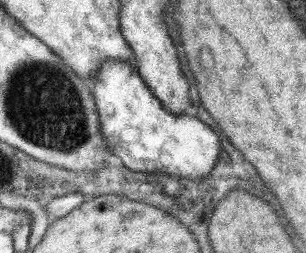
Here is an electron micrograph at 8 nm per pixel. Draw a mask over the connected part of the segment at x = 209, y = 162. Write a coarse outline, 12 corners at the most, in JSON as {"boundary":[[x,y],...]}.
{"boundary":[[135,64],[93,79],[110,151],[136,172],[203,181],[221,137],[165,110]]}

